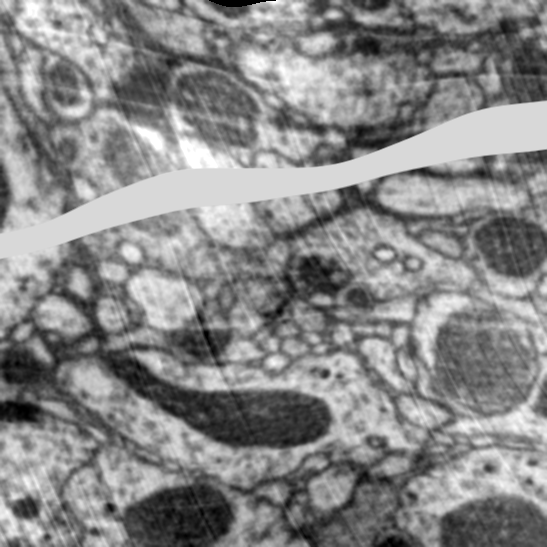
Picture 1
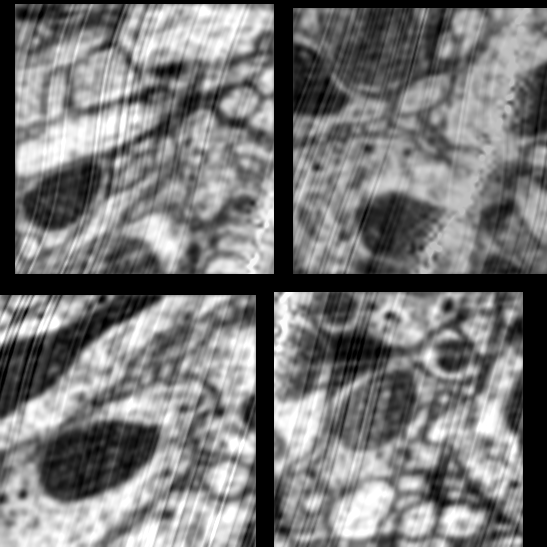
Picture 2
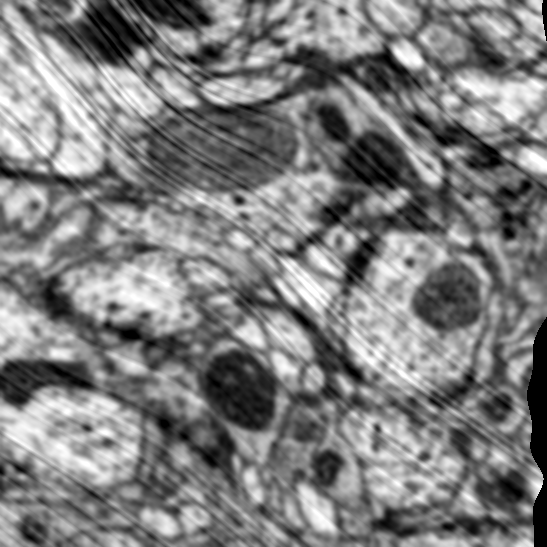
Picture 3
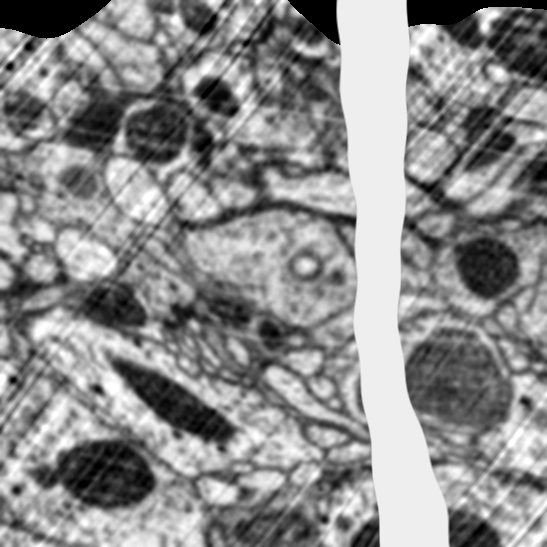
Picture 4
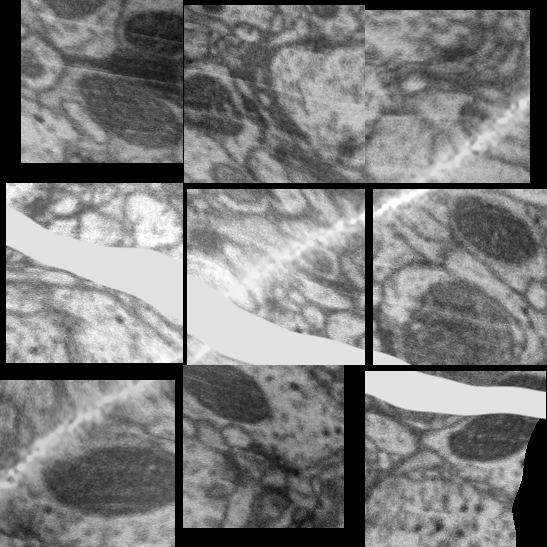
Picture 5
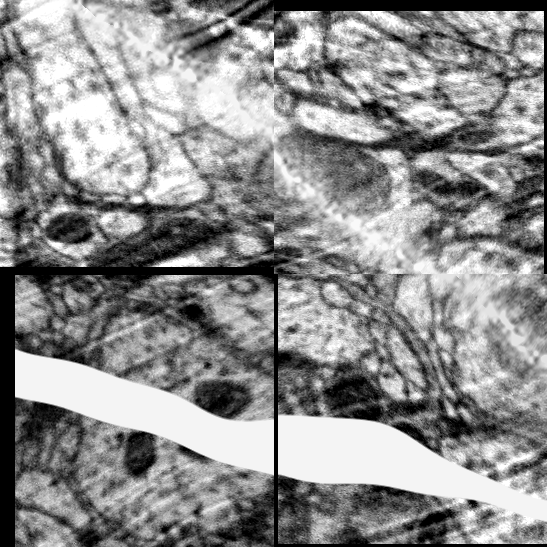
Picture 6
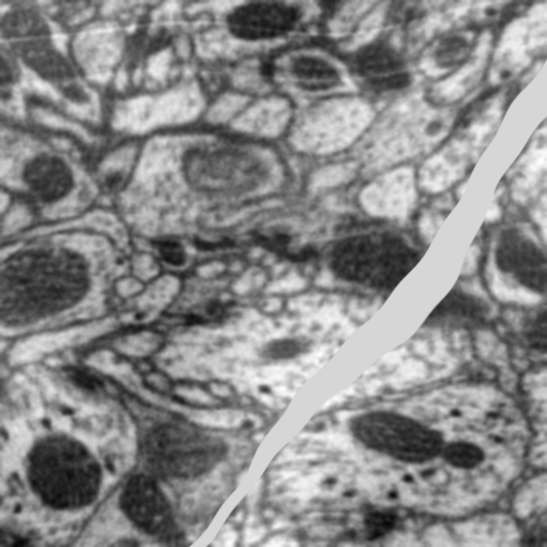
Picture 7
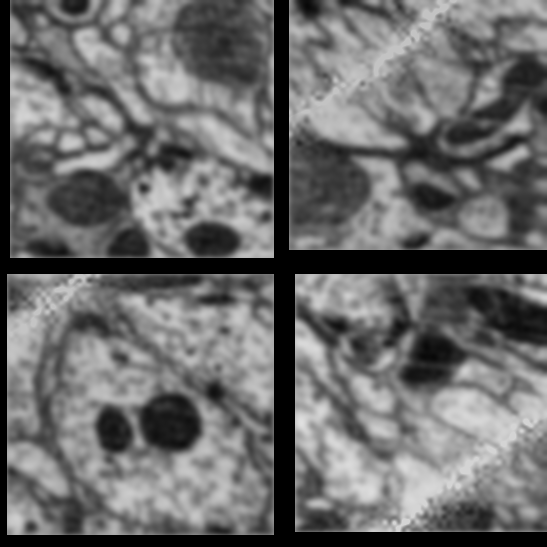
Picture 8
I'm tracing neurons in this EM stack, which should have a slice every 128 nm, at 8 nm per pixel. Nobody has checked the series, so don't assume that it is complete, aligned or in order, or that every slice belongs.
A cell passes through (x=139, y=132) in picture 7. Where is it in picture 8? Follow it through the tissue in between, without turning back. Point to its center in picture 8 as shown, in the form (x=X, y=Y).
(x=357, y=127)

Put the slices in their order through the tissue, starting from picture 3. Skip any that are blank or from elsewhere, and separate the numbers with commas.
3, 6, 8, 7, 4, 1, 2, 5

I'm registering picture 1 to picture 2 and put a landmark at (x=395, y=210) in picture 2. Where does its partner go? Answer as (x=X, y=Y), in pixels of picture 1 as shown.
(x=492, y=523)

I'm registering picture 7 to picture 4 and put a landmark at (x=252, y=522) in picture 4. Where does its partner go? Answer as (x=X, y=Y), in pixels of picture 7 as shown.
(x=209, y=444)

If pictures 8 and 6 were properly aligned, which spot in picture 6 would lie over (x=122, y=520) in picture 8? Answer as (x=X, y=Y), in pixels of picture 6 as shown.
(x=139, y=540)

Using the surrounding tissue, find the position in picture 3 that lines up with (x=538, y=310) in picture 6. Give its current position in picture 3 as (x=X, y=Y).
(x=466, y=273)

